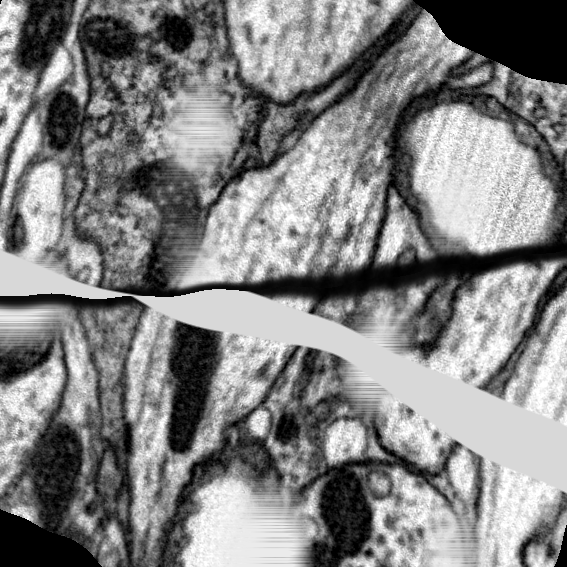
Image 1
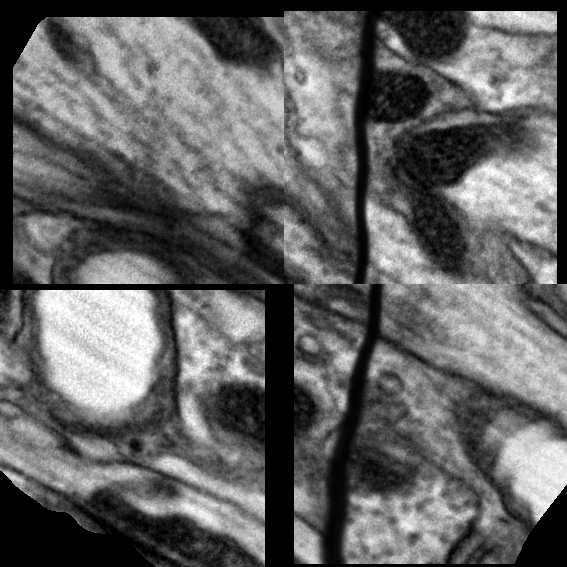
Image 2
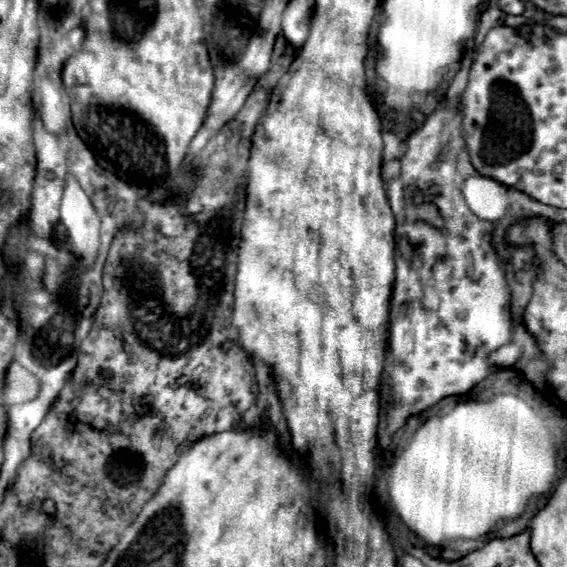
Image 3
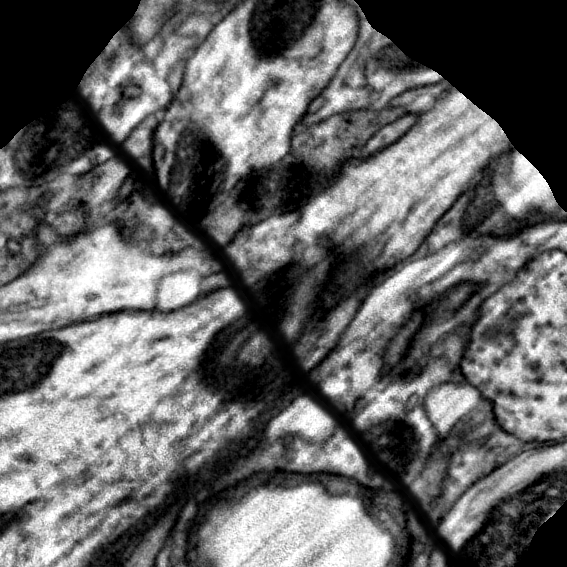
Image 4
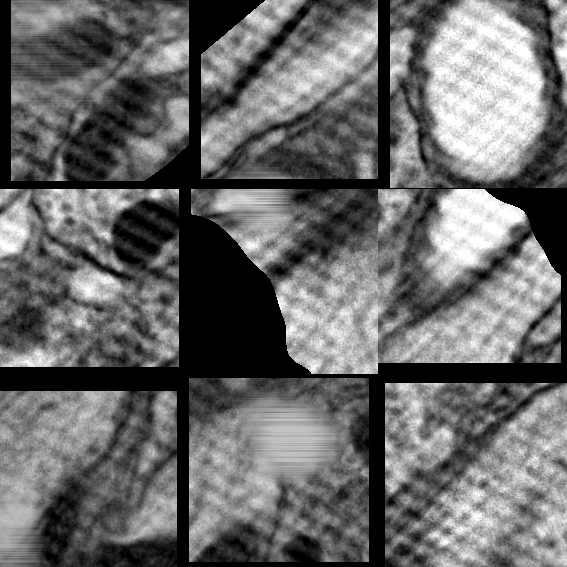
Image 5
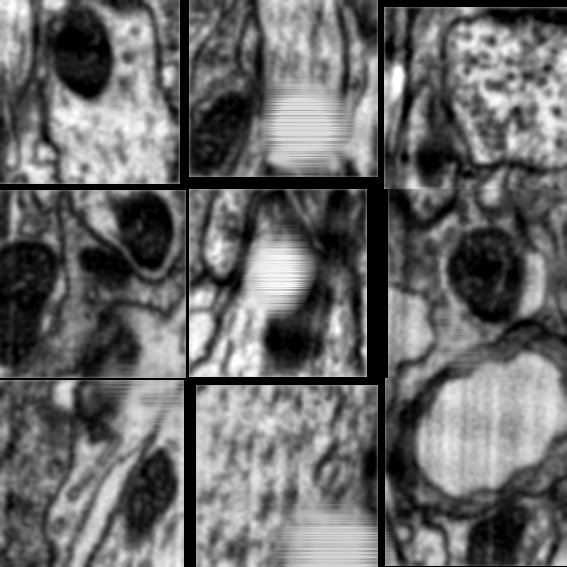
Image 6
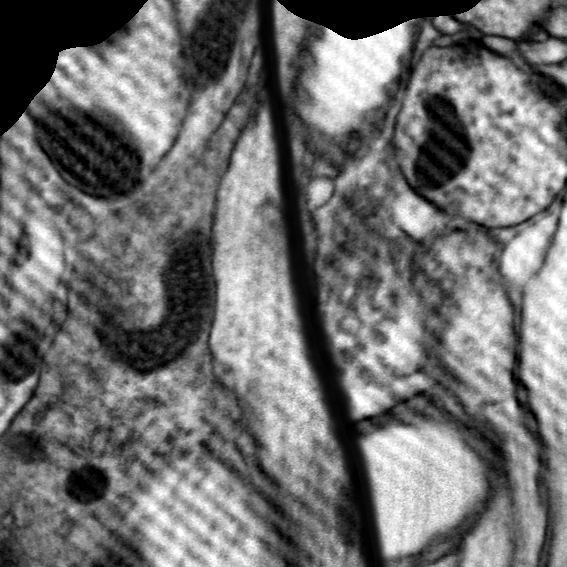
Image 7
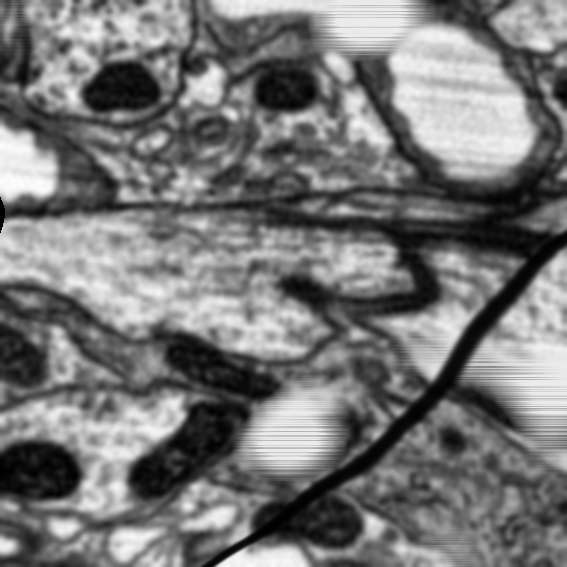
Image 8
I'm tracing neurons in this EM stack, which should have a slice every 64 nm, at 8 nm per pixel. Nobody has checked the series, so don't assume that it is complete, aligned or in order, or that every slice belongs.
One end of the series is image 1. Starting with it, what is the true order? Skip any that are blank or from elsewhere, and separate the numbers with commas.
1, 7, 3, 5, 8, 2, 4, 6

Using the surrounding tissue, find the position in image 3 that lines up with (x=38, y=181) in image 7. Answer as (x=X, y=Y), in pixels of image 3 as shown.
(x=74, y=166)

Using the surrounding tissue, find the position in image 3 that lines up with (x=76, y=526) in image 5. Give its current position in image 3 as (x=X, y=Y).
(x=217, y=199)

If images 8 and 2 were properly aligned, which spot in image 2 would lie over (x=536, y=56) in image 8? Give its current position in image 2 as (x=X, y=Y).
(x=6, y=332)

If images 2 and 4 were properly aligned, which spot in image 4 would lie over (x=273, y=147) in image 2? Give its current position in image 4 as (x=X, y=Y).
(x=142, y=357)

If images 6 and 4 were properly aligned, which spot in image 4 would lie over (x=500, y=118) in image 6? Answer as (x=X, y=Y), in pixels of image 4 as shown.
(x=518, y=357)

